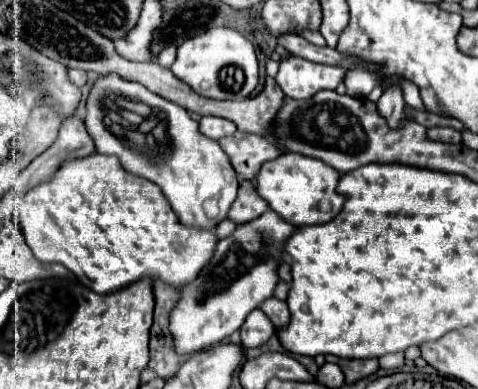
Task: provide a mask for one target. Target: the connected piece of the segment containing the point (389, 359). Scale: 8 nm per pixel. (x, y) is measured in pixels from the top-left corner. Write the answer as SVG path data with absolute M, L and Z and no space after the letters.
M388 354L386 358L378 358L380 368L398 368L404 364L404 354Z

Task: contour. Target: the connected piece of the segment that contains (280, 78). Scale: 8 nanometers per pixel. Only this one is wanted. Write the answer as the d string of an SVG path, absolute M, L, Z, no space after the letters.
M292 56L280 62L276 82L288 98L308 100L320 90L336 90L336 86L344 82L344 76L346 76L346 68L342 66L316 64Z

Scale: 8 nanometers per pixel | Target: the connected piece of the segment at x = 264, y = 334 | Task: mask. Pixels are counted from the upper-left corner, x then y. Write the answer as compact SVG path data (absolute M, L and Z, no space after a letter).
M256 308L248 314L246 322L240 328L240 344L246 348L258 348L262 346L270 336L274 334L274 324L262 312Z

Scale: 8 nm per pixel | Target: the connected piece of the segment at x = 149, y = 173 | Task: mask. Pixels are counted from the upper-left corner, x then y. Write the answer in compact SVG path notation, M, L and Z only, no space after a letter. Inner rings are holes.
M100 76L92 86L86 110L88 116L84 122L94 138L96 150L100 154L118 156L124 170L160 186L184 226L212 230L226 218L240 186L238 176L220 144L202 138L202 134L198 134L198 122L194 122L182 106L156 98L156 94L138 86L138 82L126 82L118 76ZM210 198L214 198L220 208L216 218L208 218L202 206Z

